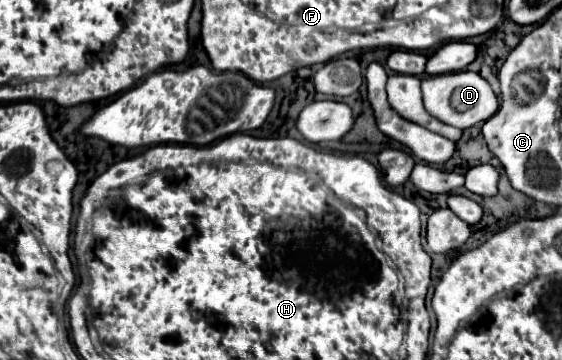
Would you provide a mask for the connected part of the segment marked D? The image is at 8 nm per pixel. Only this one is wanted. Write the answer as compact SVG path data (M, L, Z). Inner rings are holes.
M473 71L425 77L421 81L421 89L423 89L425 109L435 119L459 129L469 129L469 127L475 127L477 123L485 123L499 109L499 101L491 85L479 73L473 73Z

